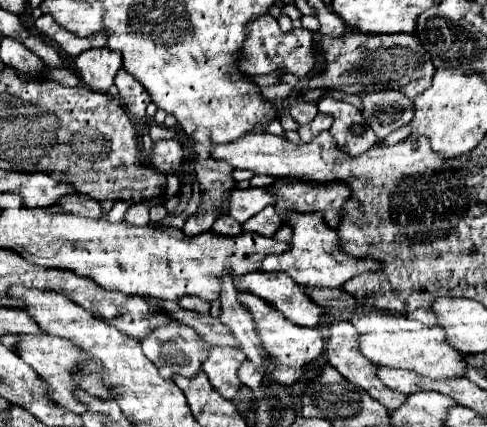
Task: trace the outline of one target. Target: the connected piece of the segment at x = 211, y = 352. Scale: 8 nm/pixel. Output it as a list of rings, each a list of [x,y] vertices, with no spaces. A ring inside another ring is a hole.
[[[205,347],[207,361],[203,361],[201,369],[207,373],[211,385],[225,397],[235,399],[239,377],[237,371],[241,361],[245,359],[243,351],[235,347]]]

